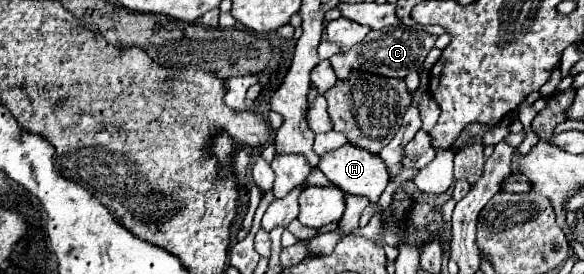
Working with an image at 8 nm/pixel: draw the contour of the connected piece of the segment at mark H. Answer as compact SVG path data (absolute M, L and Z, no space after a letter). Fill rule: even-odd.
M345 144L345 146L341 146L341 148L337 148L337 150L321 156L321 160L319 160L319 170L321 170L335 186L339 186L343 192L365 196L373 206L377 206L379 196L383 194L385 186L389 184L387 166L383 164L381 156L371 154L369 150L359 148L359 146L353 146L353 144Z

